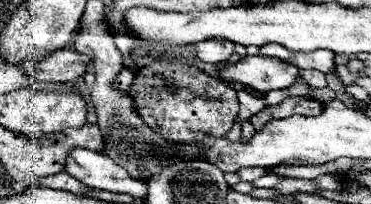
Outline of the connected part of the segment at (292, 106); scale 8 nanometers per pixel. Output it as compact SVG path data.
M290 97L278 105L264 107L262 111L258 111L256 115L250 117L250 123L258 131L260 127L264 127L264 123L268 123L268 119L284 119L284 117L292 117L292 115L320 115L320 111L324 111L324 105L316 99Z

